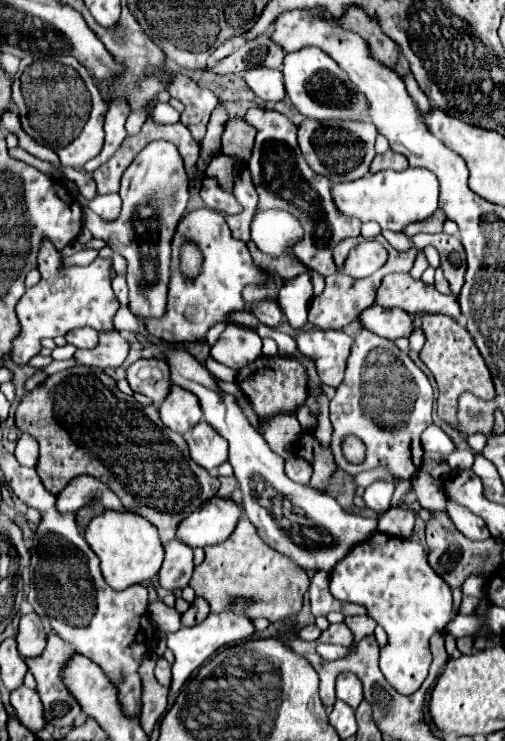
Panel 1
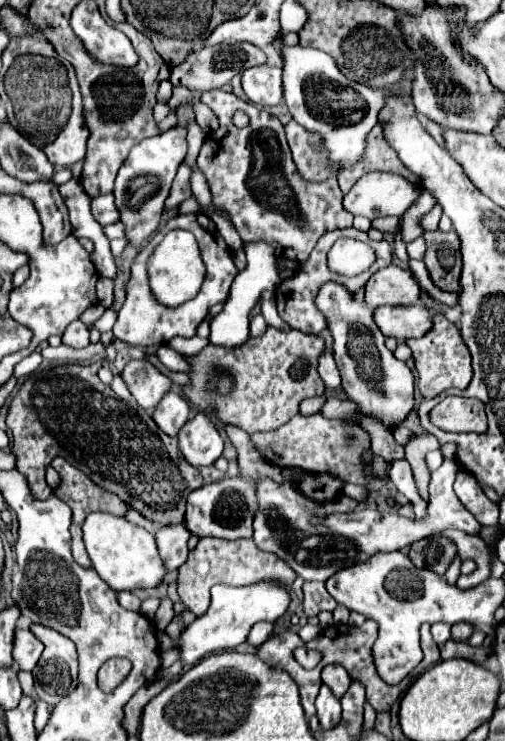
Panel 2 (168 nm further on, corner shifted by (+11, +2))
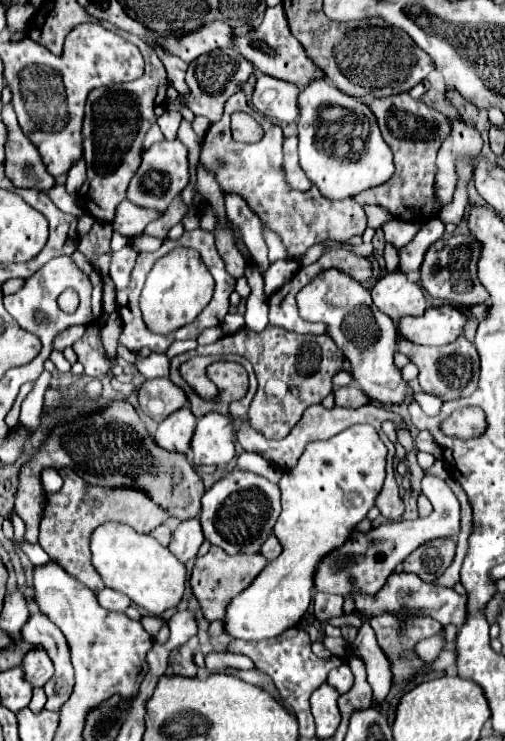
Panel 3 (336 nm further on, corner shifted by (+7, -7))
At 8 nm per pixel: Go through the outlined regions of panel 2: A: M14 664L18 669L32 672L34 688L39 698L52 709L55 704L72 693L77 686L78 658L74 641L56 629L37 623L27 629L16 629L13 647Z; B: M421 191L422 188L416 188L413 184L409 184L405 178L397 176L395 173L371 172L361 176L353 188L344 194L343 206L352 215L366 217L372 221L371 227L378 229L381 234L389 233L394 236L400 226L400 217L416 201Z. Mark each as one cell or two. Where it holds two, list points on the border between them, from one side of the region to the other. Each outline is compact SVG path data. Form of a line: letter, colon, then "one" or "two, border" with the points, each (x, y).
A: two, border (29, 628), (29, 631), (43, 646), (40, 657), (32, 671)
B: two, border (399, 217), (391, 215), (378, 216), (372, 222)

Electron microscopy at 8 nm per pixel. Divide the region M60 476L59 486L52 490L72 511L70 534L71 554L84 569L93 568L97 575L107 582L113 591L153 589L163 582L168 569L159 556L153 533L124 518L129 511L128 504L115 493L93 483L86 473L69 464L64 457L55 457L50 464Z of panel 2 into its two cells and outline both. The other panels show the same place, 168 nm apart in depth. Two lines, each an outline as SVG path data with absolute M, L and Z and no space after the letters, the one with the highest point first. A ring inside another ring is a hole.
M58 456L53 458L53 462L50 465L55 468L60 476L59 486L56 487L56 490L52 490L52 494L58 497L58 499L61 499L72 511L72 523L70 526L70 534L72 535L71 554L73 554L74 561L81 565L81 567L90 569L92 568L91 560L89 560L82 539L82 526L85 519L93 512L107 512L112 515L124 517L125 513L129 511L130 505L121 500L117 494L111 493L108 489L102 489L101 486L93 483L86 473L81 472L77 466L69 464L64 457Z
M107 512L90 513L82 526L82 539L92 568L113 591L135 593L153 589L163 582L165 574L168 573L159 556L154 534L124 517Z

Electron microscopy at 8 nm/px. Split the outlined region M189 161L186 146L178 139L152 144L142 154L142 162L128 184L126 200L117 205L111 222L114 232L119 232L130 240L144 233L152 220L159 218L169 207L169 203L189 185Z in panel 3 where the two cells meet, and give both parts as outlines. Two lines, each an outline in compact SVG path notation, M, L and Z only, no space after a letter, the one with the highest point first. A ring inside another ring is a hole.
M171 139L152 144L142 154L142 162L128 184L126 200L162 214L173 198L189 185L189 166L187 148L180 140Z
M124 200L121 205L117 205L111 225L114 232L119 232L131 240L135 235L144 233L146 226L160 215L156 210L139 207Z

